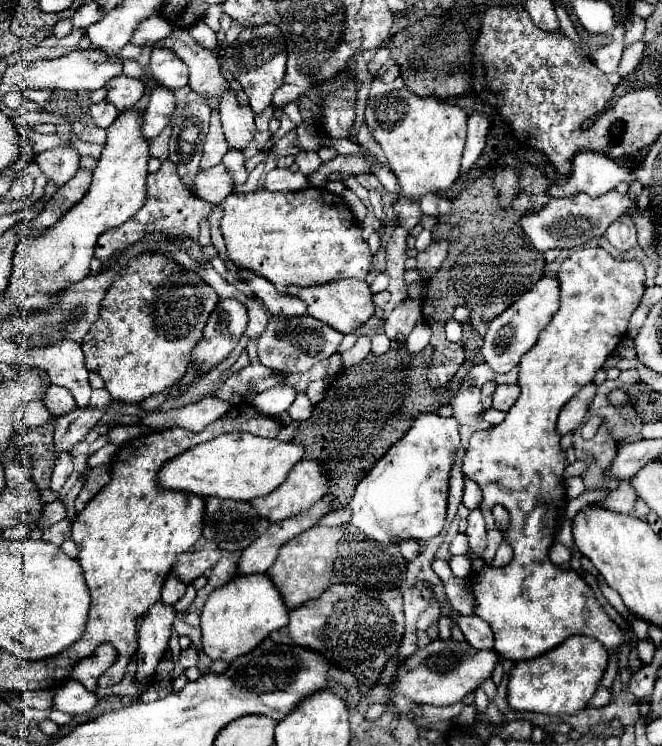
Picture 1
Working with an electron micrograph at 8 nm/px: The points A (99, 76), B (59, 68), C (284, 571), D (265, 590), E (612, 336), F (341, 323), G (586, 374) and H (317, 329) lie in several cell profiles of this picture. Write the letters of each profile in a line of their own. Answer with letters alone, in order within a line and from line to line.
A B
C
D
E G
F
H

